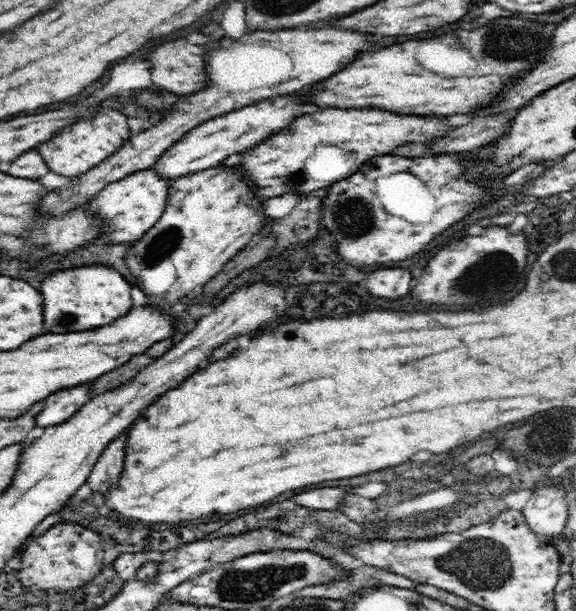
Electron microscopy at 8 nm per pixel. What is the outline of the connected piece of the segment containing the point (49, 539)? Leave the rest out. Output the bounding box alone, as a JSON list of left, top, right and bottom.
[20,523,102,589]

